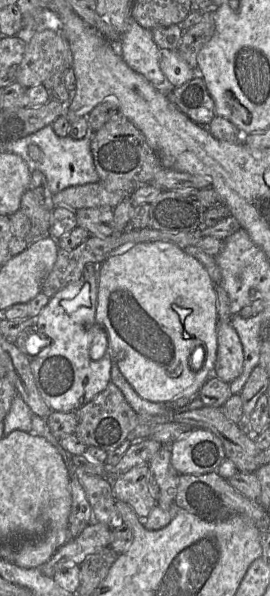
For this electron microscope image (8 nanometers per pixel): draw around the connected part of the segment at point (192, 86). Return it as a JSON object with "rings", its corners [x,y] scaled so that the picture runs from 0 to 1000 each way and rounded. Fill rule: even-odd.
{"rings":[[[719,116],[719,131],[633,153],[626,168],[722,206],[767,211],[800,195],[793,169],[756,138],[744,117]]]}

